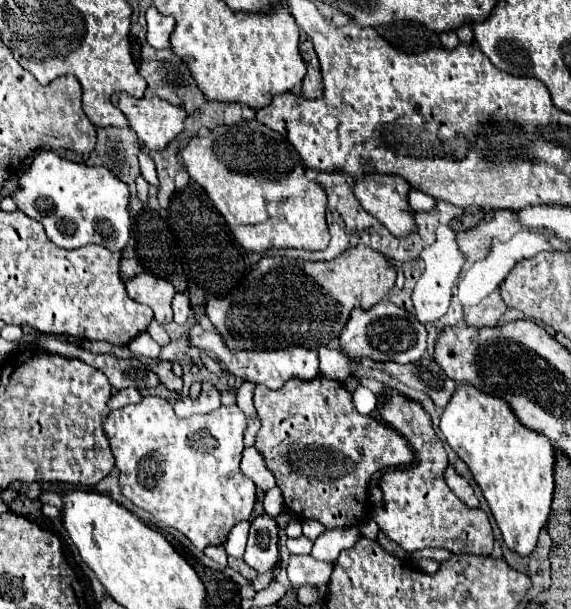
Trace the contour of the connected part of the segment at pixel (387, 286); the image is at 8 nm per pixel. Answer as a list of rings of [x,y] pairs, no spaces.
[[[353,247],[333,261],[305,261],[289,257],[261,257],[253,271],[247,275],[245,283],[237,287],[231,295],[223,299],[209,299],[207,317],[215,329],[223,335],[229,349],[285,349],[285,347],[305,347],[317,349],[319,345],[333,345],[335,339],[345,329],[351,309],[369,309],[383,301],[393,289],[397,271],[393,261],[369,247]]]

